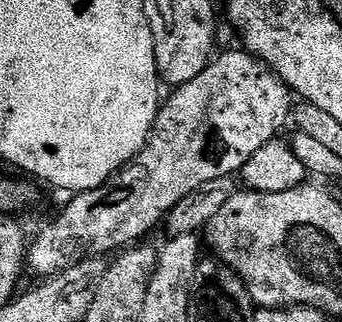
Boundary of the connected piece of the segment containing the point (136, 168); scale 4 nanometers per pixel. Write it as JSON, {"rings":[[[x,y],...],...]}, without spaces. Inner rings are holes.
{"rings":[[[224,50],[224,53],[217,55],[207,66],[206,70],[202,70],[202,74],[198,74],[198,78],[194,78],[190,82],[179,85],[175,89],[176,92],[172,97],[165,99],[160,106],[160,112],[156,116],[156,121],[152,127],[152,132],[148,135],[148,141],[144,143],[144,148],[137,156],[132,159],[129,164],[120,169],[116,175],[111,176],[109,180],[102,186],[98,186],[94,190],[86,190],[85,192],[77,192],[71,197],[72,200],[40,233],[36,236],[36,241],[31,241],[30,247],[26,252],[26,268],[32,271],[34,275],[40,276],[36,278],[47,278],[55,276],[58,272],[65,272],[70,266],[74,266],[83,260],[93,258],[107,257],[107,252],[111,254],[119,253],[121,250],[135,245],[137,242],[143,241],[147,232],[152,232],[156,227],[161,227],[162,221],[167,217],[170,209],[178,206],[178,202],[182,202],[182,198],[186,198],[188,194],[198,191],[200,188],[206,187],[207,184],[215,179],[235,177],[246,166],[246,162],[250,162],[250,157],[260,149],[266,146],[266,142],[277,139],[281,135],[280,132],[284,128],[284,123],[289,123],[290,117],[294,112],[294,93],[291,88],[287,88],[272,72],[268,65],[257,60],[251,52],[247,50],[239,50],[240,52],[228,52],[232,50]]]}

